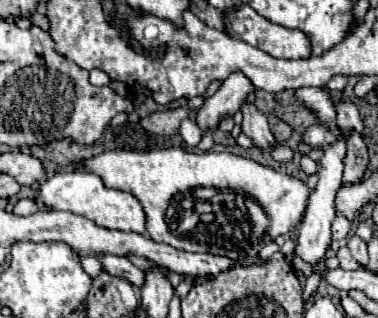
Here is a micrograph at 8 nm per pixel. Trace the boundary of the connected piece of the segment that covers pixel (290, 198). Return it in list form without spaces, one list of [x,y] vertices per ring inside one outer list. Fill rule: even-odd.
[[[175,147],[146,151],[113,149],[81,161],[81,167],[101,177],[105,187],[135,195],[145,209],[149,237],[157,243],[167,243],[183,251],[203,251],[203,247],[199,245],[197,239],[175,237],[171,229],[165,225],[165,211],[171,201],[171,189],[195,189],[199,185],[199,187],[215,187],[215,189],[241,189],[247,195],[253,195],[253,199],[263,207],[265,215],[269,217],[267,239],[271,241],[283,233],[289,233],[299,223],[309,199],[309,187],[299,179],[277,173],[269,167],[263,167],[251,159],[233,153],[217,153],[217,151],[193,153]]]

